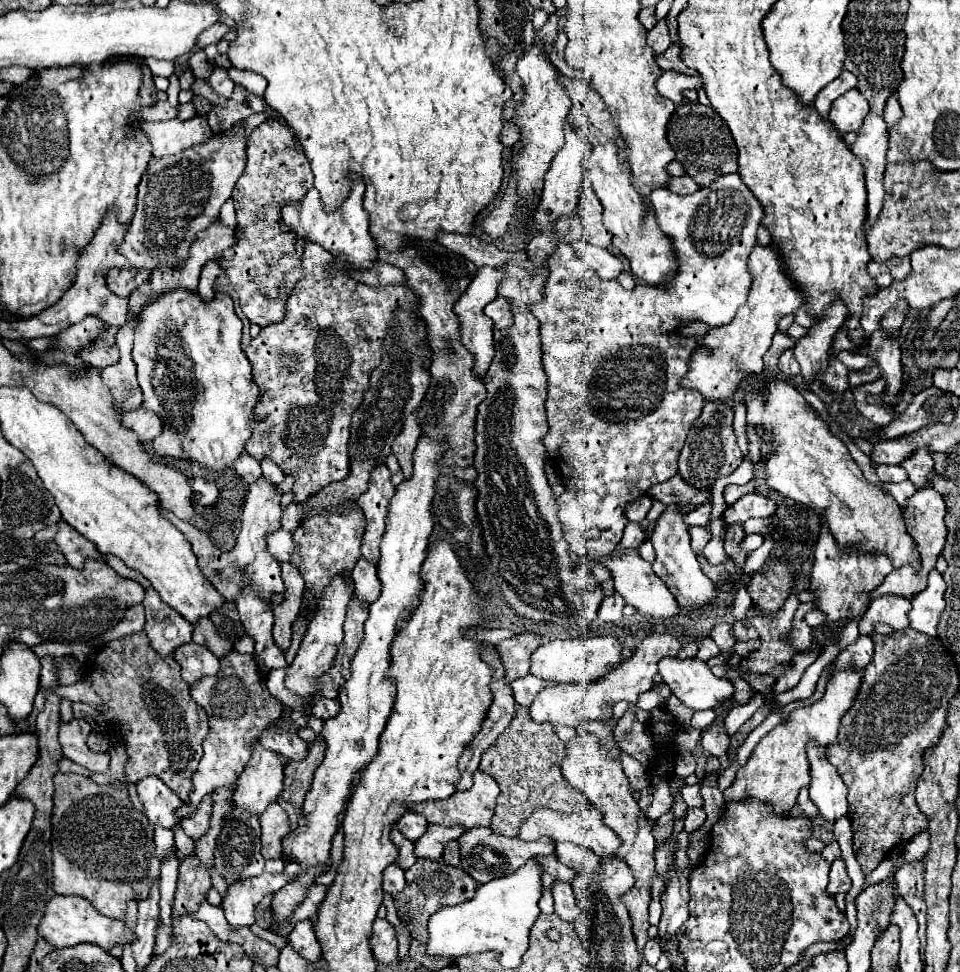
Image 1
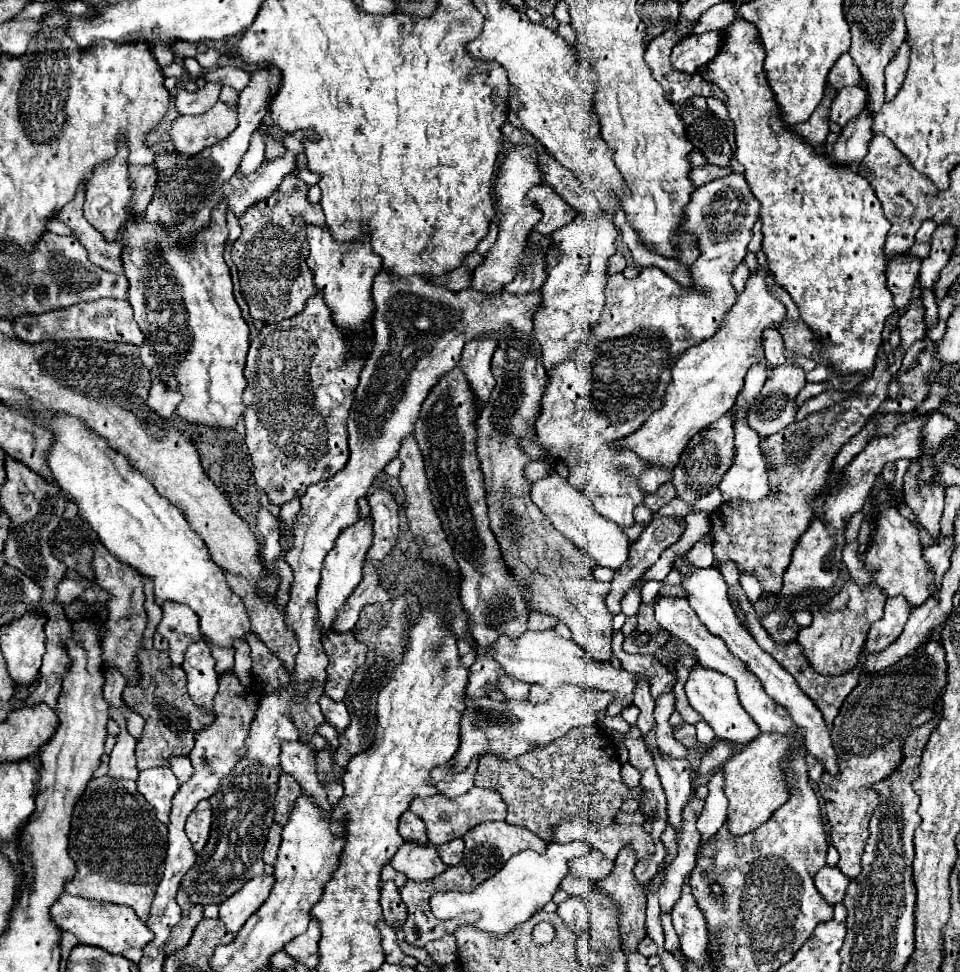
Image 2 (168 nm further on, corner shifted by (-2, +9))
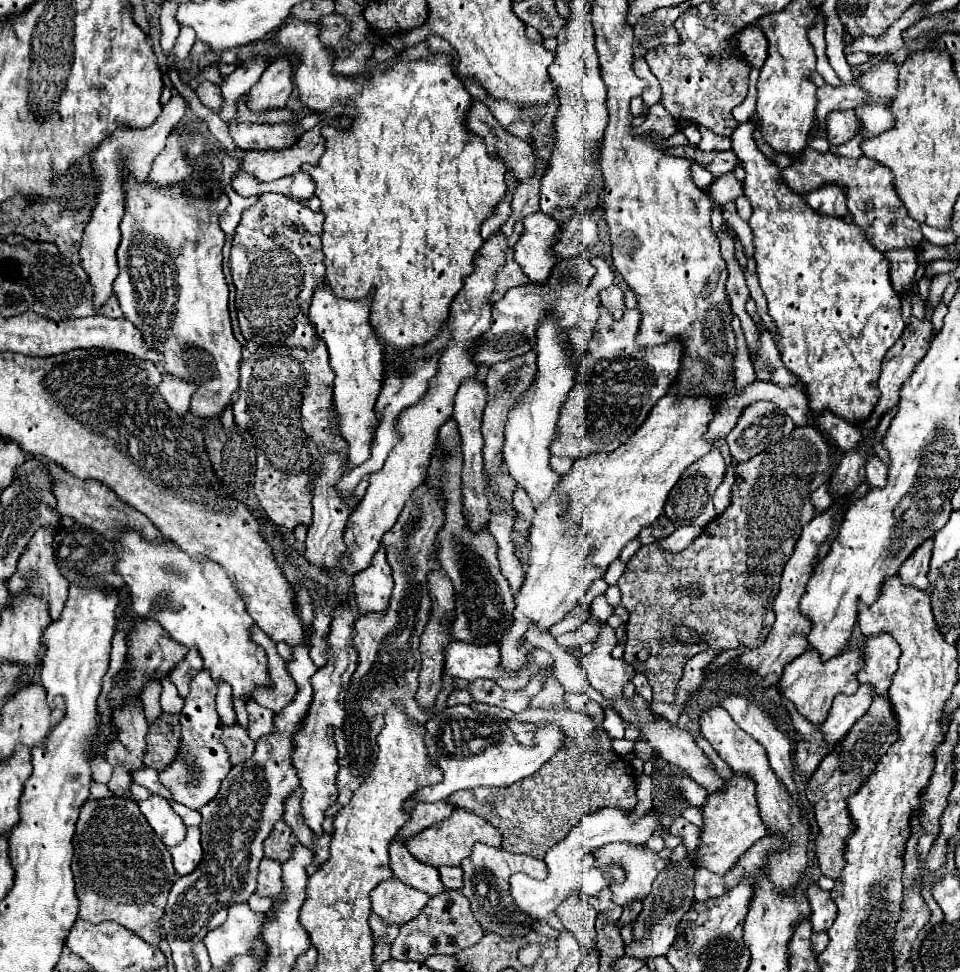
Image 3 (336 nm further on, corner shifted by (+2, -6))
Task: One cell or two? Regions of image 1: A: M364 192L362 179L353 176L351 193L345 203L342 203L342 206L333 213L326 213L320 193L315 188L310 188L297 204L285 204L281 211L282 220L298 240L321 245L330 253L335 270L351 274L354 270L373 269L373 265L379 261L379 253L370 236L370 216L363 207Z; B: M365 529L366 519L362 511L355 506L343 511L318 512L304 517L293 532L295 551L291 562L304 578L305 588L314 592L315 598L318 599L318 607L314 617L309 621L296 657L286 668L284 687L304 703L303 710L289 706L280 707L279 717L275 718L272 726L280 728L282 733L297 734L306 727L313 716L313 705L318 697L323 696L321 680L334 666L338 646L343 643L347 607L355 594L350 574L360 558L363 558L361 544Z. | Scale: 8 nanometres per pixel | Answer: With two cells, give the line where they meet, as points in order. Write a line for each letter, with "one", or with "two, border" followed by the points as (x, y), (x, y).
A: one
B: two, border (349, 577), (343, 573), (337, 574), (323, 588), (318, 599)

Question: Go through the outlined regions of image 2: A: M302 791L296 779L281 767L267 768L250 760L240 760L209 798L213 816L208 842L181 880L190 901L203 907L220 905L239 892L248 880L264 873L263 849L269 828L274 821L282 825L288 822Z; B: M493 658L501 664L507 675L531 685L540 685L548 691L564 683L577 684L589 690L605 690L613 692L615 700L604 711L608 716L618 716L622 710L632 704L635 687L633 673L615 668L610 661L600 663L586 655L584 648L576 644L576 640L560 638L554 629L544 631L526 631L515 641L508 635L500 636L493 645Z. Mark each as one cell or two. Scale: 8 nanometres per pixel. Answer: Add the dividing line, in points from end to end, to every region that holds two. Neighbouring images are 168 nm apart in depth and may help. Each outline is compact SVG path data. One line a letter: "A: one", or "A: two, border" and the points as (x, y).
A: two, border (282, 770), (276, 782), (272, 802), (274, 820)
B: one

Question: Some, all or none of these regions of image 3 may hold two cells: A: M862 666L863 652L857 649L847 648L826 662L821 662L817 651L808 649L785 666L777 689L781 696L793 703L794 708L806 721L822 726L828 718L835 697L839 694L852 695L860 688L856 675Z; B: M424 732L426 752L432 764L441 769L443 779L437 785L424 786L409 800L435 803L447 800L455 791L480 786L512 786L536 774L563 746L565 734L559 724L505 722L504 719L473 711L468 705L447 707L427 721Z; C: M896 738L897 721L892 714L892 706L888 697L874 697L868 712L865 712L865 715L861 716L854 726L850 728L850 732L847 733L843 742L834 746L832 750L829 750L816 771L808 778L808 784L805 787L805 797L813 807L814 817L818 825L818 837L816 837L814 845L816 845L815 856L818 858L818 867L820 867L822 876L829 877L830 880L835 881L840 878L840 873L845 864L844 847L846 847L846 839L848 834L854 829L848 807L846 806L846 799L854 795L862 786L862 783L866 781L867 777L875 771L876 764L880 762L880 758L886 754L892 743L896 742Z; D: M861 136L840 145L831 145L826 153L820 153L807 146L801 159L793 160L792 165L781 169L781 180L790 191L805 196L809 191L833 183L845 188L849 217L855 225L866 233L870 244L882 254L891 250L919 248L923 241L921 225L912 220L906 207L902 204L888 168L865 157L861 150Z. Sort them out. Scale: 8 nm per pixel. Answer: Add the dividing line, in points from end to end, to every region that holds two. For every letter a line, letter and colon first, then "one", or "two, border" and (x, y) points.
A: one
B: two, border (507, 722), (514, 738), (528, 746), (534, 744), (532, 737), (539, 725)
C: one
D: two, border (828, 151), (852, 158), (863, 156)

